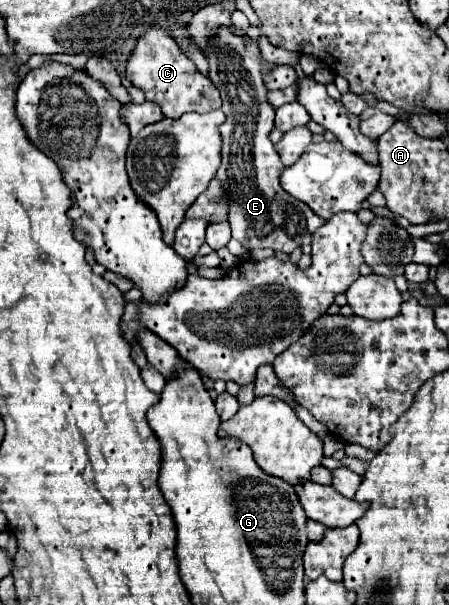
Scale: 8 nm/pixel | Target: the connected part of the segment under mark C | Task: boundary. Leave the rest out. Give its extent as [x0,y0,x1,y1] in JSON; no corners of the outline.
[126,26,222,118]

